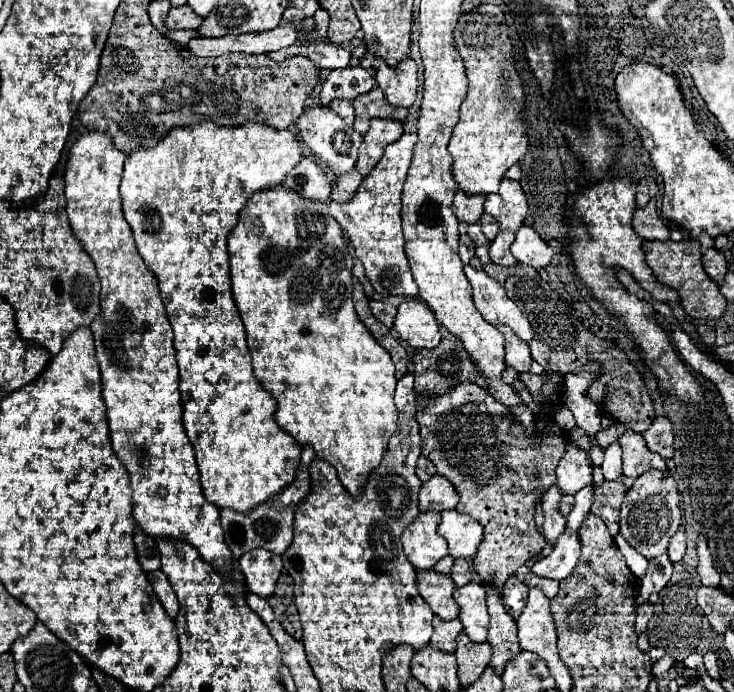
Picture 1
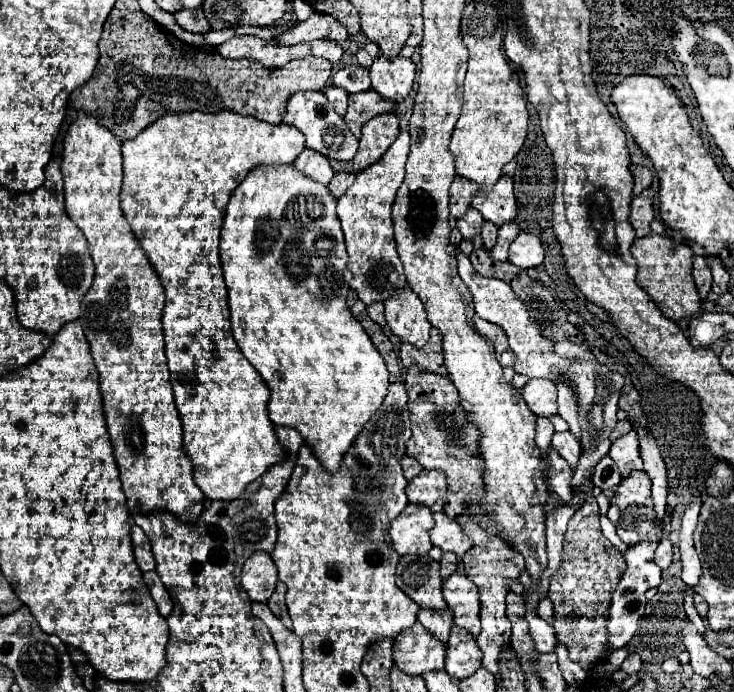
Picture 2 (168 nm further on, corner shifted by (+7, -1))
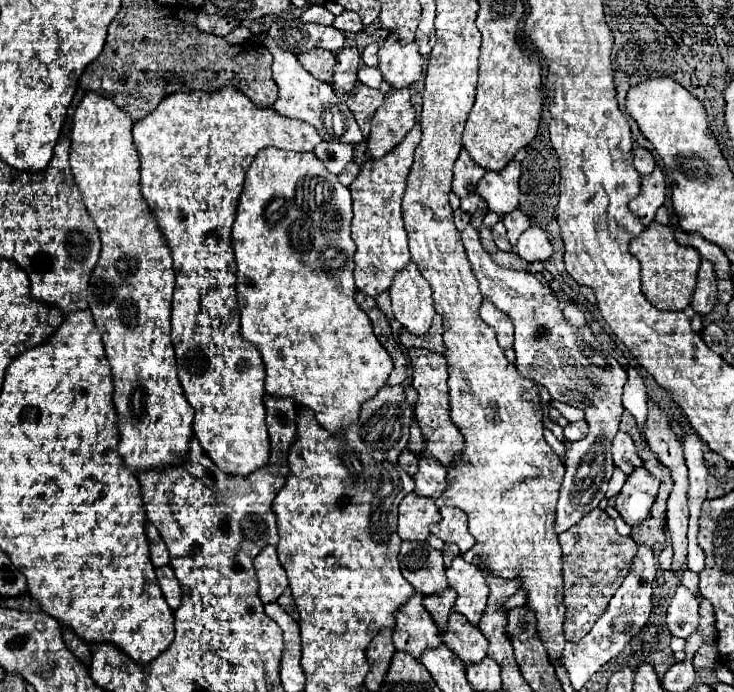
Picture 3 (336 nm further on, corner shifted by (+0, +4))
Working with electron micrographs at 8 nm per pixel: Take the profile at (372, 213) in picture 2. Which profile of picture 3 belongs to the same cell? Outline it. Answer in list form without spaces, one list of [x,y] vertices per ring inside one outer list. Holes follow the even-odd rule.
[[[415,125],[405,139],[385,157],[367,161],[357,179],[349,185],[353,197],[353,225],[351,237],[357,245],[355,251],[355,285],[369,297],[377,297],[379,293],[391,287],[391,281],[399,269],[411,263],[409,249],[407,249],[407,233],[403,229],[401,217],[401,199],[405,191],[407,173],[413,163],[413,151],[421,141],[421,127]]]

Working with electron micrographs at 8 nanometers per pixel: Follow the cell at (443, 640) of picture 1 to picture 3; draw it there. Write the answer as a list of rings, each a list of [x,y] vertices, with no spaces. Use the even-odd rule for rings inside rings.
[[[451,587],[445,589],[445,591],[441,591],[441,593],[423,597],[423,605],[425,605],[425,609],[431,613],[433,621],[437,623],[437,627],[439,627],[441,631],[447,629],[447,617],[449,617],[451,611],[453,611],[455,597],[457,597],[457,593],[455,593]]]

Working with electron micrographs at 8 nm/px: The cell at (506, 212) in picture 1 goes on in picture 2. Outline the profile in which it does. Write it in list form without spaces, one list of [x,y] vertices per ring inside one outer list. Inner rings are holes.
[[[502,174],[494,186],[484,186],[472,198],[472,208],[482,212],[484,220],[502,226],[516,218],[516,198],[512,192],[512,178]]]

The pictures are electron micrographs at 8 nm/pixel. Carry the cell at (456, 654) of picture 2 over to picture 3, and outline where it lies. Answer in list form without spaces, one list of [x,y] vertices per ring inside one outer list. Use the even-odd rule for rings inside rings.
[[[459,613],[449,615],[449,627],[443,633],[443,643],[465,663],[475,663],[487,655],[487,639],[481,629],[471,625]]]

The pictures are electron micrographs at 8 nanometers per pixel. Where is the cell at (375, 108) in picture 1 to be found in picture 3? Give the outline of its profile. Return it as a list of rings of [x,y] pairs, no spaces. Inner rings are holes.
[[[357,83],[353,93],[343,95],[343,101],[347,103],[351,113],[355,115],[355,121],[359,123],[363,135],[367,137],[373,113],[383,105],[385,93],[381,89],[371,89],[371,87],[363,85],[363,83]]]

